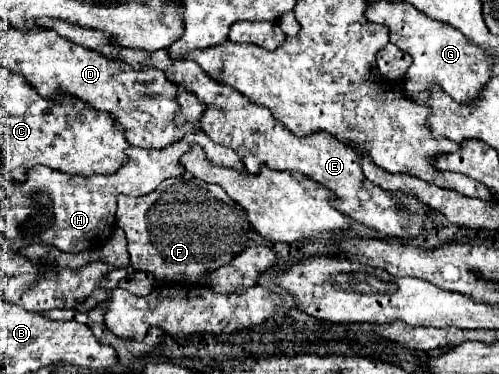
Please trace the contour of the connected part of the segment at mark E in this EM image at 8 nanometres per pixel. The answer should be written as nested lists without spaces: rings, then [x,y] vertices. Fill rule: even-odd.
[[[40,18],[36,22],[76,44],[82,44],[90,50],[100,52],[106,58],[112,58],[112,60],[120,58],[122,62],[130,64],[134,70],[140,70],[140,68],[162,70],[170,82],[180,84],[186,92],[194,94],[198,100],[202,100],[206,104],[206,110],[200,118],[202,130],[206,126],[206,136],[210,136],[210,140],[216,140],[218,144],[222,142],[224,146],[232,148],[240,156],[240,160],[244,162],[244,166],[250,174],[256,174],[260,170],[260,166],[264,166],[264,164],[272,170],[288,170],[288,172],[296,170],[296,172],[304,174],[306,178],[328,188],[334,194],[334,208],[340,208],[340,212],[348,214],[356,222],[364,222],[366,226],[370,226],[372,230],[376,230],[384,236],[396,236],[396,238],[418,236],[424,232],[422,226],[434,218],[434,210],[428,210],[426,204],[422,204],[420,200],[414,200],[414,196],[406,196],[404,192],[394,192],[394,194],[382,192],[382,188],[370,184],[362,174],[358,154],[350,146],[340,144],[338,140],[334,140],[334,136],[330,136],[326,132],[314,132],[304,138],[292,136],[288,128],[276,124],[276,120],[272,118],[268,108],[250,104],[238,92],[232,92],[232,88],[216,84],[192,60],[172,60],[166,50],[146,52],[146,50],[134,50],[134,48],[120,48],[120,46],[112,44],[112,38],[108,34],[104,34],[100,30],[80,28],[66,20]]]

